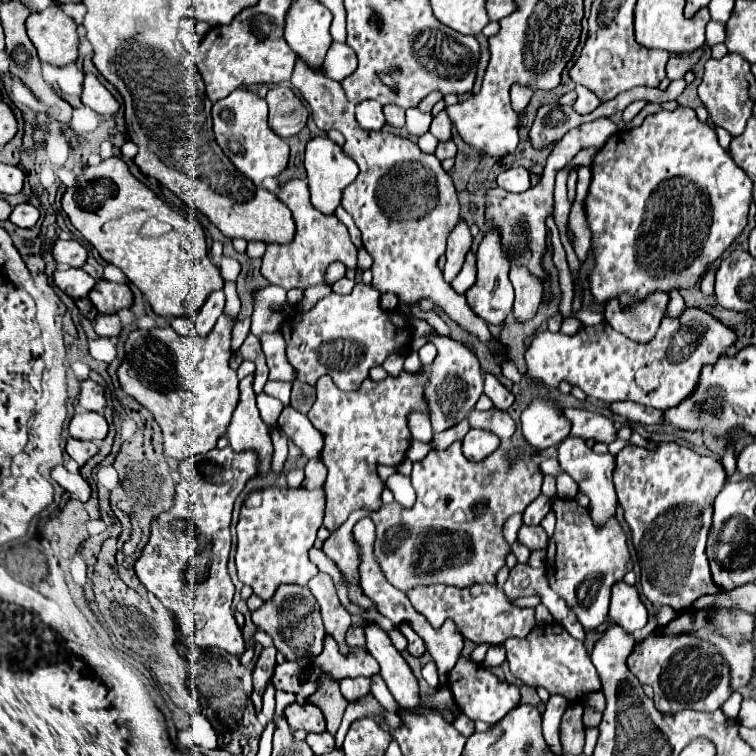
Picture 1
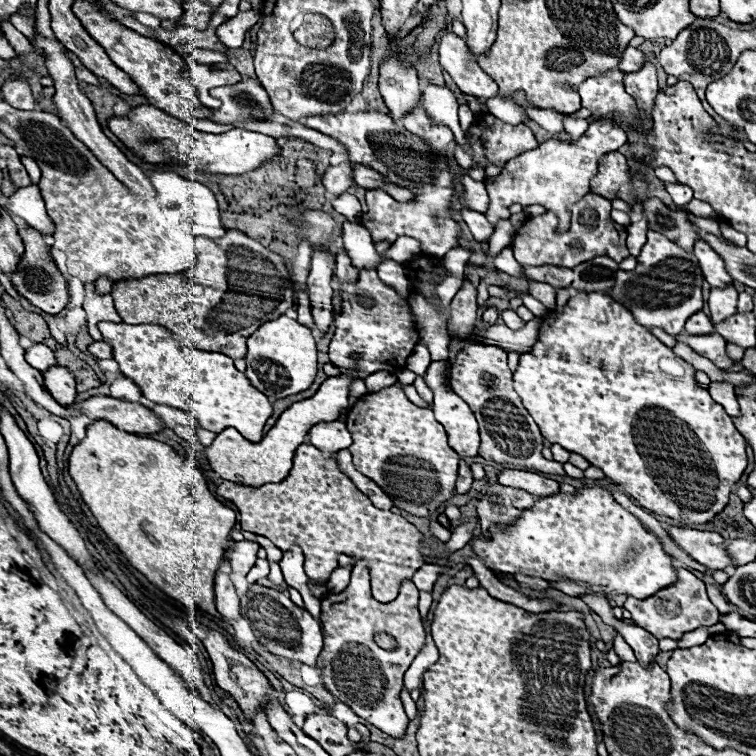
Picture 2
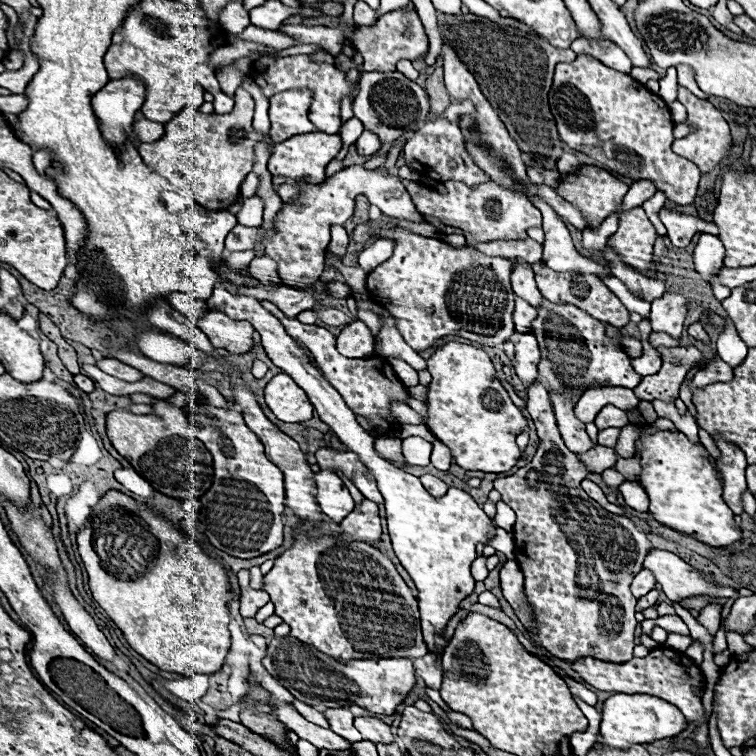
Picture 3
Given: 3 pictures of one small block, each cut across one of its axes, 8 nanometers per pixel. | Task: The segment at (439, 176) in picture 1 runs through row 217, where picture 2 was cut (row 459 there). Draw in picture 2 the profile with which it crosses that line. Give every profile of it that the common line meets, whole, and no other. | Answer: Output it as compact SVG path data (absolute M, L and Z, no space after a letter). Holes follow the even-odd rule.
M400 384L388 386L374 394L364 394L356 406L348 412L346 420L348 430L352 432L354 444L348 448L352 454L354 468L380 484L384 492L392 498L392 504L414 514L420 518L430 518L444 502L448 502L454 496L456 478L458 478L458 462L460 456L448 446L448 438L444 428L434 420L434 414L430 408L420 408L412 404Z

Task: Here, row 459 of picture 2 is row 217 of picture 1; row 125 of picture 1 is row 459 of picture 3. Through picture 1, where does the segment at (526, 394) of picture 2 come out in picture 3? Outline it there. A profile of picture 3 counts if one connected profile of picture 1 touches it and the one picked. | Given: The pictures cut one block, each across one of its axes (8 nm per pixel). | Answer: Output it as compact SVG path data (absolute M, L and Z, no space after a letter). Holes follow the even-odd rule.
M658 432L652 436L640 434L636 450L642 454L642 474L638 482L646 488L650 512L660 524L710 546L730 546L742 540L734 514L722 500L722 482L704 446L694 446L684 434Z

